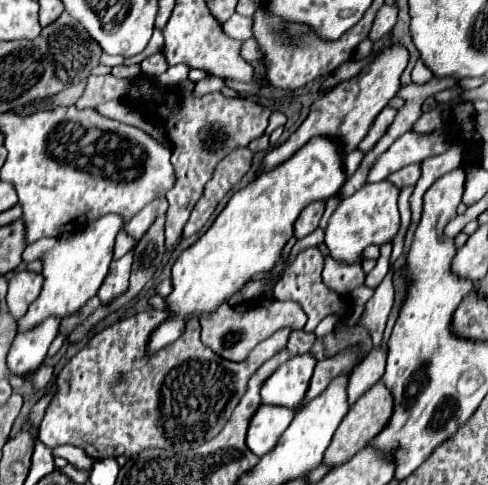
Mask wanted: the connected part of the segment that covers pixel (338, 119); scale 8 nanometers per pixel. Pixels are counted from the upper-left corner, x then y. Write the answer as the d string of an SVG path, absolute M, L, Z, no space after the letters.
M394 45L392 49L384 51L378 59L374 59L372 63L368 63L360 75L342 81L340 85L336 85L332 91L328 91L326 95L322 95L318 101L314 101L308 117L304 119L304 123L290 135L290 139L274 149L270 149L266 153L266 157L260 163L258 173L268 171L280 163L284 163L286 159L290 159L298 149L302 149L312 137L330 137L338 143L340 151L346 155L352 149L358 147L358 143L366 137L372 121L376 119L376 115L386 107L386 103L396 95L398 87L400 87L400 75L404 71L408 63L408 51L400 45Z

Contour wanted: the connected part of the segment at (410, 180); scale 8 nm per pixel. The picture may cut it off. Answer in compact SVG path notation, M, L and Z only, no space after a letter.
M414 163L414 165L402 167L400 171L392 173L392 175L388 177L388 181L394 183L398 189L402 189L402 187L412 187L412 185L416 185L418 177L420 177L420 163Z

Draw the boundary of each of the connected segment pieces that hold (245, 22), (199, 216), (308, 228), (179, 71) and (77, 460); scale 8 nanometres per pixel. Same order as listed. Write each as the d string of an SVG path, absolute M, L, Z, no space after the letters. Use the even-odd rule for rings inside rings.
M234 13L232 17L223 24L224 32L236 40L244 41L252 38L252 23L251 17L242 17L238 13Z
M248 147L234 151L232 155L228 155L226 159L220 161L220 167L216 167L214 177L206 183L202 197L198 199L198 203L194 205L194 209L190 213L190 219L184 227L184 237L190 237L190 235L194 235L196 231L202 229L202 225L208 221L208 217L212 215L216 205L222 201L222 197L250 169L250 161L252 161L252 151Z
M324 201L310 203L310 207L306 207L294 223L294 237L302 239L302 237L310 235L318 227L322 213L324 213Z
M180 63L180 65L174 65L174 67L168 67L160 77L158 77L158 83L162 83L162 87L172 87L172 83L180 83L184 79L188 79L188 73L190 73L190 67L186 63Z
M58 445L52 449L52 453L54 457L68 459L68 463L76 465L78 469L92 469L92 463L94 463L84 451L80 451L80 447L74 447L74 445Z

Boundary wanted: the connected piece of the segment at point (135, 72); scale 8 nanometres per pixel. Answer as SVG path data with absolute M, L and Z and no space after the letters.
M120 65L120 67L114 67L112 75L116 75L116 77L138 77L140 75L140 65Z

